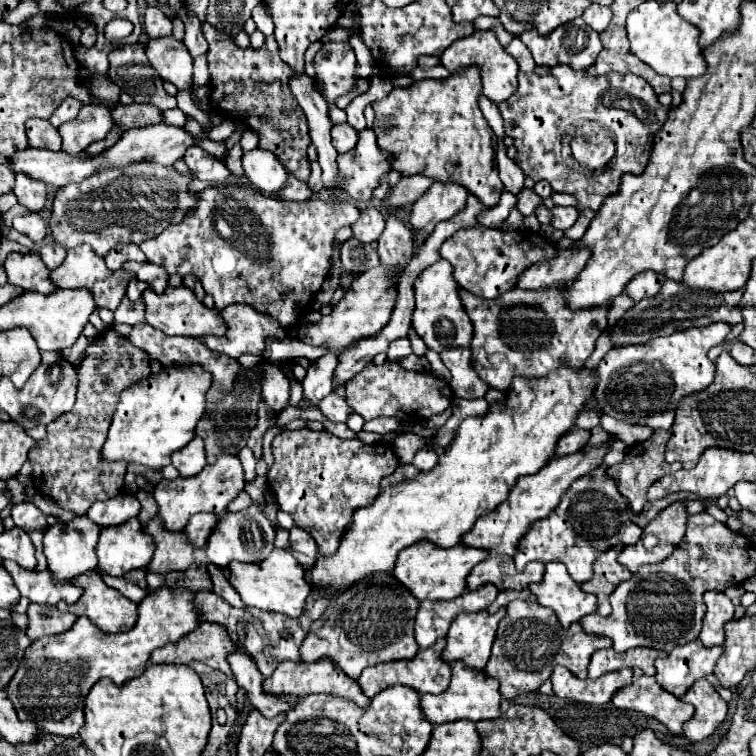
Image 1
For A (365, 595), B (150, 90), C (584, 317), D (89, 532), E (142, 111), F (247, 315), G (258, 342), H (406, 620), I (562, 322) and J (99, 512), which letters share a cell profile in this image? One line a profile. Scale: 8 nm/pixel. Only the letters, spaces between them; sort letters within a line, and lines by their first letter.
A H
B
C I
D
E
F G
J

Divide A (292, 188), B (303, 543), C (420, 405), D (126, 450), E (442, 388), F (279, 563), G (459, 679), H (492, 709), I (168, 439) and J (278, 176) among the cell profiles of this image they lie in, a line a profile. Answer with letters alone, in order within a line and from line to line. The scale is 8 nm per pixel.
A
B
C E
D I
F
G H
J

